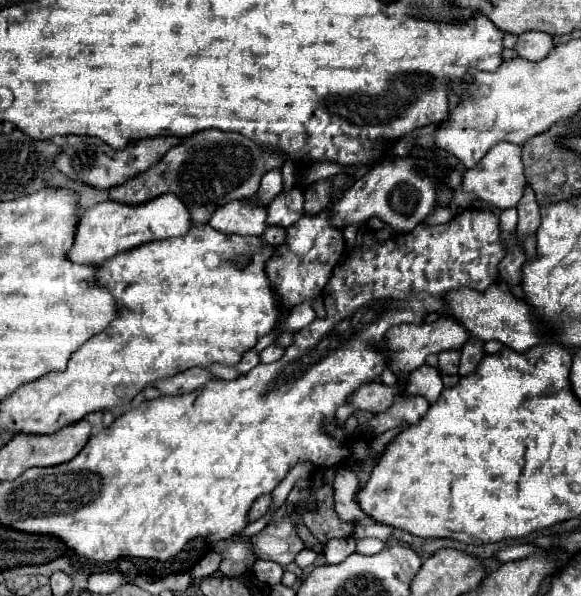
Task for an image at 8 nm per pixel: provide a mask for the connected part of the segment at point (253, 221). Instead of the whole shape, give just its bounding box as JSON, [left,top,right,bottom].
[208,200,266,236]

